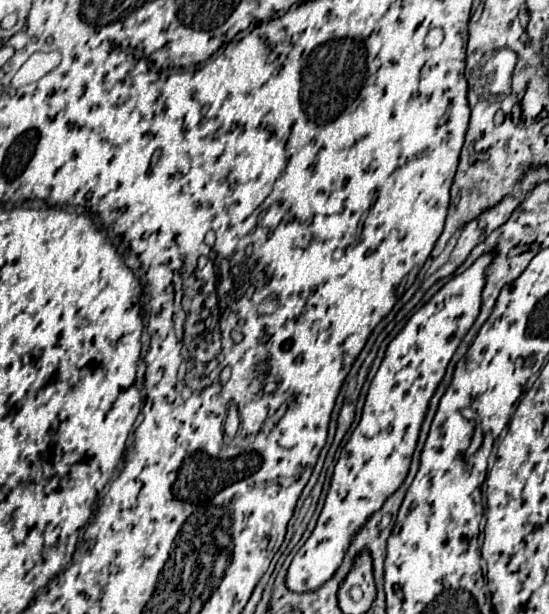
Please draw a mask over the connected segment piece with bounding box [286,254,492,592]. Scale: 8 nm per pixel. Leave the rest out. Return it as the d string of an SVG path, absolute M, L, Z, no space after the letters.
M484 254L466 272L454 276L388 344L386 356L366 396L362 424L358 424L352 432L352 438L346 442L346 450L342 448L340 460L334 468L332 484L316 528L306 544L296 552L288 568L286 586L290 590L304 592L322 586L340 566L350 544L350 536L404 482L416 448L420 422L426 414L426 398L430 400L434 394L454 350L478 316L480 292L484 288L484 268L490 260L492 256Z

